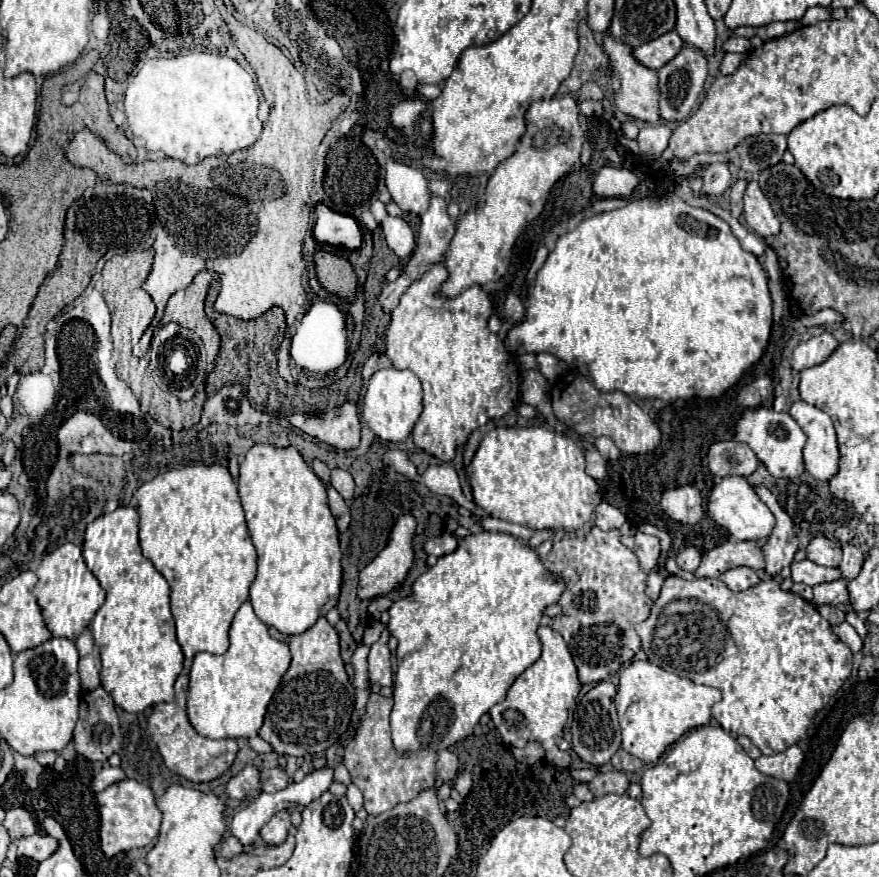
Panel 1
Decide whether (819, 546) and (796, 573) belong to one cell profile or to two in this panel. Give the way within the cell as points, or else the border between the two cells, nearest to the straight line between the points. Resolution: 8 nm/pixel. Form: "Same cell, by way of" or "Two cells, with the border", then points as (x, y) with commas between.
Two cells, with the border (807, 559), (811, 560), (811, 562), (815, 562), (815, 564), (820, 564), (821, 566), (828, 566), (831, 568), (839, 567)

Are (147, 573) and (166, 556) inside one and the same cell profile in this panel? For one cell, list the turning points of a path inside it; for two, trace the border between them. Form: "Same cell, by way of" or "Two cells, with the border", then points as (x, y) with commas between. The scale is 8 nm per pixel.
Two cells, with the border (136, 507), (140, 516), (138, 537), (143, 556), (153, 562), (153, 566), (163, 574), (171, 587), (171, 612), (175, 619), (177, 640), (181, 646)

